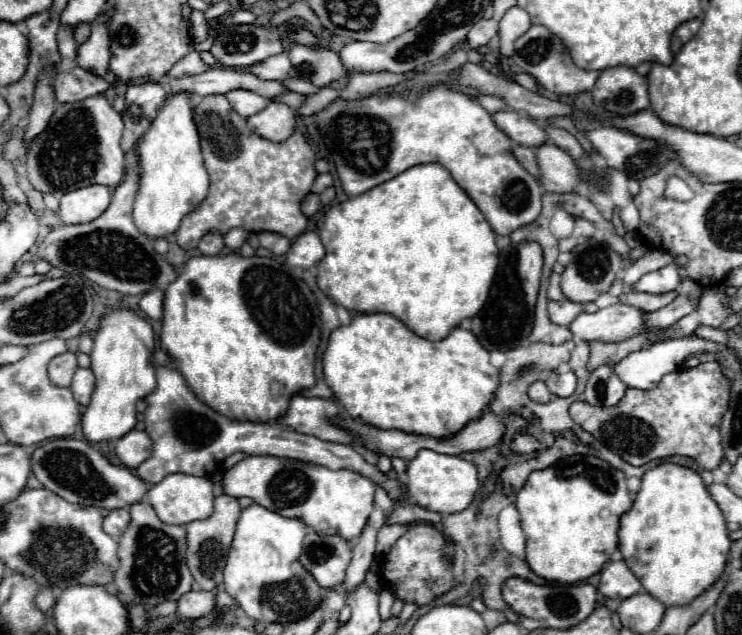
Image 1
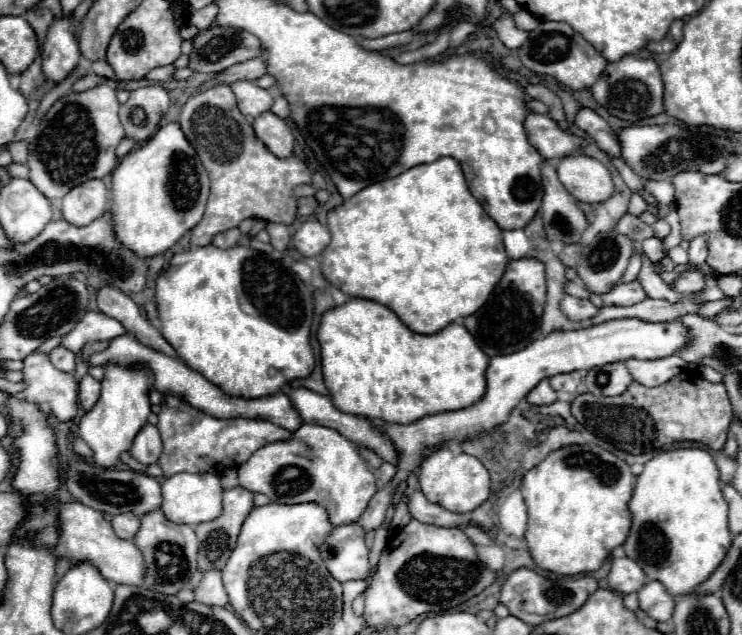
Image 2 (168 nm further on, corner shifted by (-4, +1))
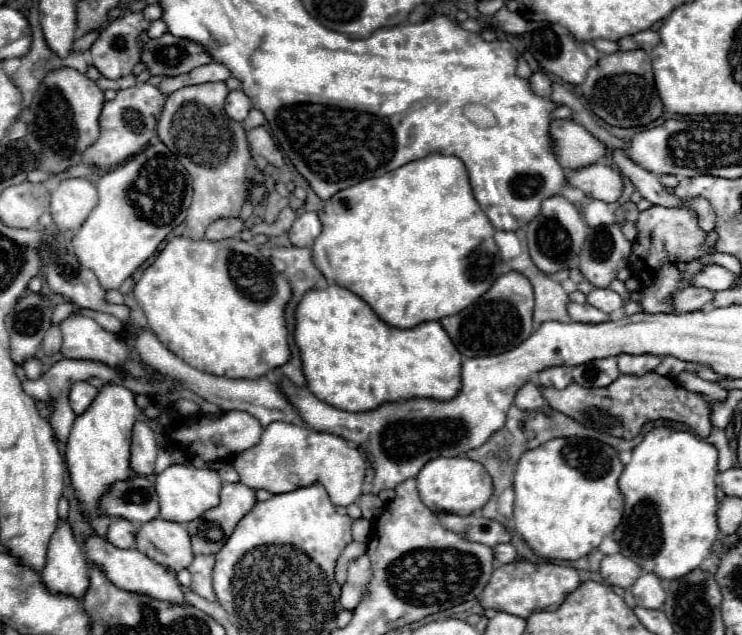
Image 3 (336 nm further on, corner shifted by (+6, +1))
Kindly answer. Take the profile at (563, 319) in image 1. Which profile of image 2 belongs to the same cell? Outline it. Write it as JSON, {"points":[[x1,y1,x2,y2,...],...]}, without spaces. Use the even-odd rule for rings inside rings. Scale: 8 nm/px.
{"points":[[566,295,566,299,562,299,562,311,566,311,566,317,574,321,586,321,598,313,598,307,594,307,588,299,576,299,572,295]]}

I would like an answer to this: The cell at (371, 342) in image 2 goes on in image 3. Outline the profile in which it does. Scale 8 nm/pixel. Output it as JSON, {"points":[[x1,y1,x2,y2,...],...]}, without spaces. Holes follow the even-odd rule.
{"points":[[328,285,326,289,312,289,304,295,296,309,296,345,302,355,302,369,308,389,324,403,344,411,369,411,386,402,399,399,452,399,460,391,460,363,462,355,452,347,452,339,438,321,420,323,412,329,396,329,384,323,364,299,352,291]]}

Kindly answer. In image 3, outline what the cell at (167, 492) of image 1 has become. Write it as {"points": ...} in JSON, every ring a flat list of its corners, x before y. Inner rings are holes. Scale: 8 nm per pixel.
{"points":[[170,465,156,477,156,493,160,501,160,517,166,521,188,523,198,519,204,511,216,507,222,481,214,469,196,469,192,465]]}

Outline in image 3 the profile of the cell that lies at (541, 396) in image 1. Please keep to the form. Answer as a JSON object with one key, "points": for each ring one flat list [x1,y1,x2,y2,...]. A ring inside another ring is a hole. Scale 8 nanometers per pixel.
{"points":[[526,383,518,393,516,393,516,399,514,399,514,405,518,409,538,409,544,405,544,395,542,395,542,389,536,385,536,383]]}

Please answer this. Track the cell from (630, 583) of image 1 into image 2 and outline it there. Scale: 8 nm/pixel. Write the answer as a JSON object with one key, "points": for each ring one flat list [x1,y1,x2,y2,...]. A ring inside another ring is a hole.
{"points":[[628,557,612,559,612,569,608,573,608,587,610,589,626,595,626,593,638,591,646,581,648,581,648,577,636,561,632,561]]}

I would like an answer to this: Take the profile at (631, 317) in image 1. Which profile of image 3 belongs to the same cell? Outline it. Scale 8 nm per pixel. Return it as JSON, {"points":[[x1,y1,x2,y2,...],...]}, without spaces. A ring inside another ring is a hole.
{"points":[[686,287,682,291,672,293,672,307,676,313,692,313,700,311,712,301,714,293,708,289,698,289,698,287]]}

